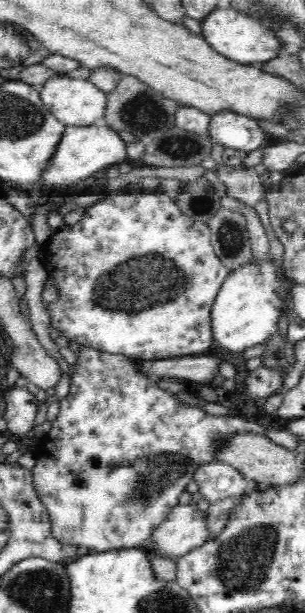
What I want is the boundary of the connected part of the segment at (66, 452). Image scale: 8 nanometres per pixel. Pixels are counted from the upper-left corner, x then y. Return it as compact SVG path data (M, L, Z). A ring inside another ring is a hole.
M88 347L78 352L77 358L79 360L77 360L77 366L75 366L74 374L71 376L70 392L59 401L58 414L51 419L51 430L41 438L41 446L33 452L37 459L33 470L31 470L35 491L39 495L39 500L47 507L49 522L52 524L51 534L64 545L86 546L90 552L97 553L112 551L113 548L141 548L141 544L145 540L149 540L154 530L166 520L170 510L177 506L181 492L185 491L185 486L193 480L194 472L199 466L215 461L219 450L230 444L231 437L237 437L239 433L263 434L263 428L259 424L243 420L243 417L211 416L211 414L205 414L203 409L189 408L189 405L181 406L173 394L169 394L157 386L158 378L149 378L143 375L139 371L139 362L126 355L111 354Z

